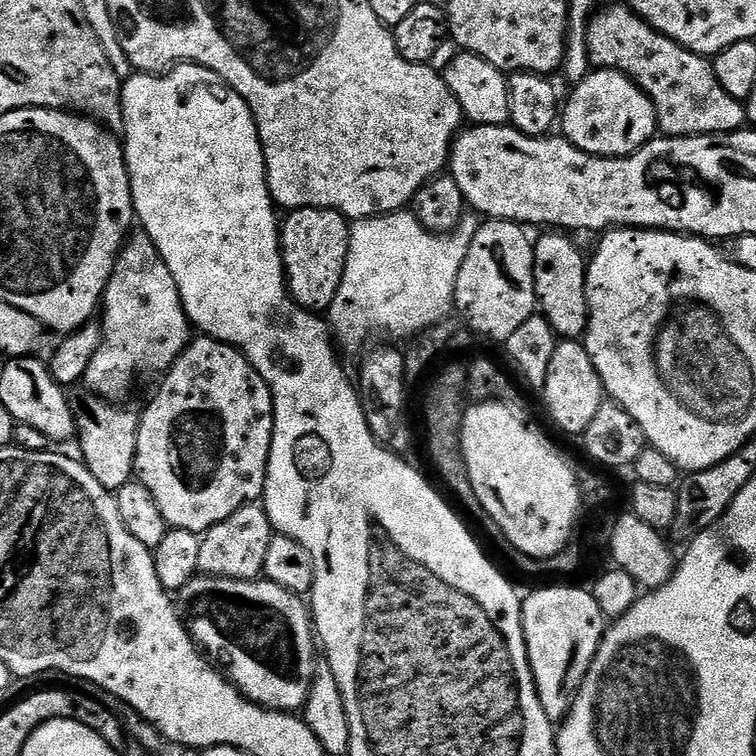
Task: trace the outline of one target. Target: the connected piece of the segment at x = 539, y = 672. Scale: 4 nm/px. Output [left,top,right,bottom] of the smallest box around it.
[520,587,606,721]

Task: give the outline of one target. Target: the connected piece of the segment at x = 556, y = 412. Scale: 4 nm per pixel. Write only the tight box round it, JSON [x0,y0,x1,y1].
[542,339,606,437]

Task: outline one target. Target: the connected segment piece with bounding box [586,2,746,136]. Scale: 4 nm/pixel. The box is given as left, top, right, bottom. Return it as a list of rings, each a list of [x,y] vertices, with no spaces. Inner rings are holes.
[[[627,3],[601,7],[587,21],[586,43],[588,59],[597,69],[609,68],[626,74],[644,91],[656,107],[656,122],[659,131],[665,136],[715,136],[729,132],[739,132],[745,127],[744,104],[730,98],[714,74],[711,63],[705,57],[686,50],[678,42],[663,36],[651,28],[647,22],[628,7]]]

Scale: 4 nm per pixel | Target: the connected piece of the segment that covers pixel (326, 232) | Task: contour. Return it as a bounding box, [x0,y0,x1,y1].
[280,208,352,313]

